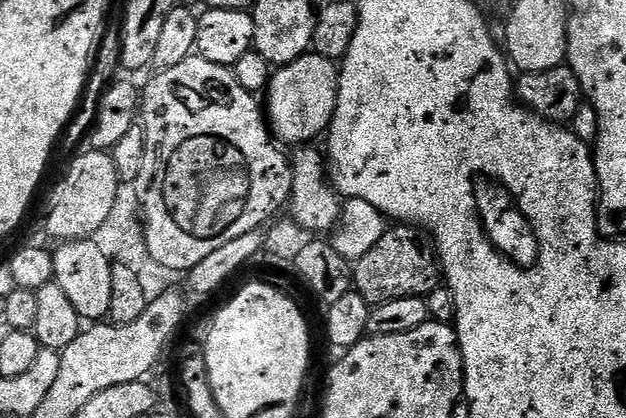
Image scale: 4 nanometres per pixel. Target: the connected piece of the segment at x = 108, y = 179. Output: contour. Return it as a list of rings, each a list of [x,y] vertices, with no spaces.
[[[86,149],[69,167],[69,172],[57,183],[49,195],[49,212],[45,215],[45,227],[56,241],[74,243],[77,239],[93,239],[104,228],[117,207],[117,190],[122,190],[115,161],[107,151]]]

